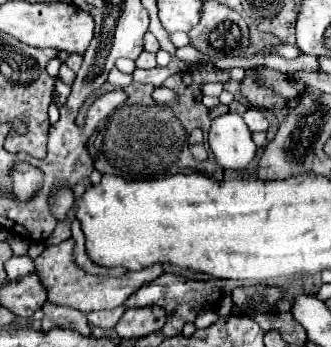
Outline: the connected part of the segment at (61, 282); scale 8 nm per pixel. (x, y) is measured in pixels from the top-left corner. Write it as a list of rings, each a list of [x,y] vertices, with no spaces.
[[[67,239],[57,245],[47,245],[45,251],[35,259],[35,271],[41,275],[43,285],[49,293],[49,301],[55,305],[69,305],[77,311],[89,313],[89,311],[101,311],[101,309],[115,309],[123,305],[141,285],[151,283],[163,273],[163,265],[151,265],[149,269],[141,271],[127,271],[121,277],[101,277],[101,275],[91,275],[85,269],[75,265],[73,259],[73,247],[75,241]]]

